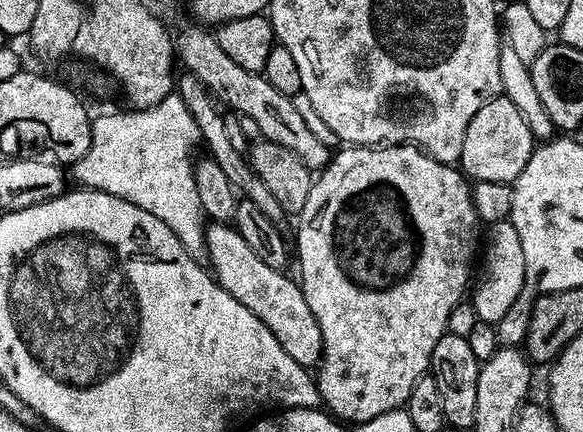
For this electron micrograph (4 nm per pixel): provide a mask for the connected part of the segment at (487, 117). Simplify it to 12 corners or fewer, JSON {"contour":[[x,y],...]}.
{"contour":[[499,96],[472,116],[460,169],[513,184],[535,148],[516,104]]}

